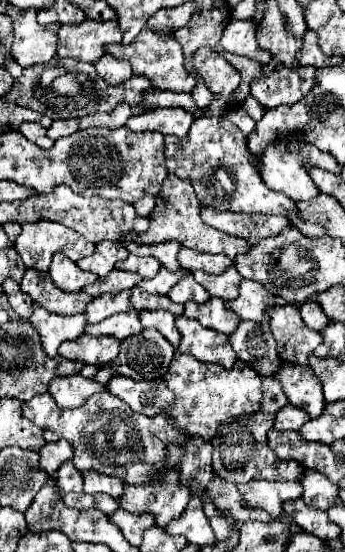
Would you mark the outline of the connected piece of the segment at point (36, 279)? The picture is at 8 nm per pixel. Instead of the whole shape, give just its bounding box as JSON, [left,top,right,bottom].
[20,269,92,315]

